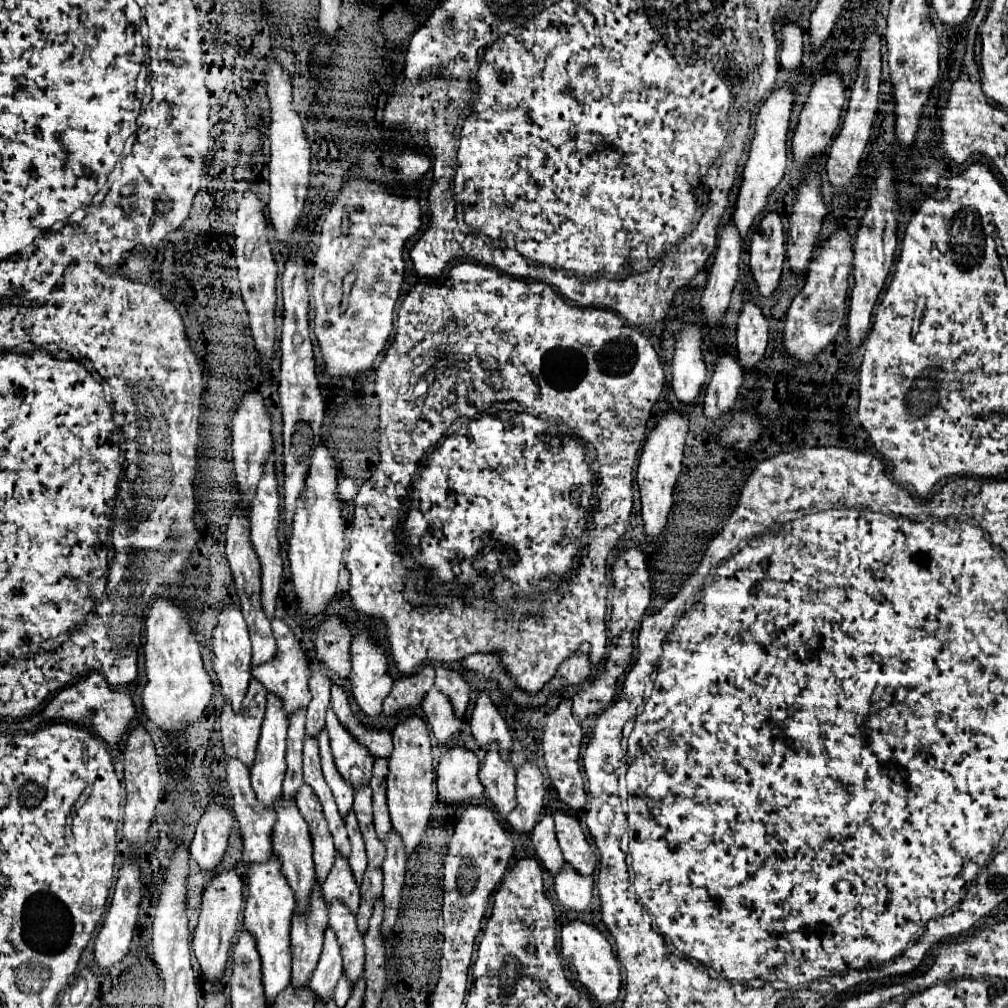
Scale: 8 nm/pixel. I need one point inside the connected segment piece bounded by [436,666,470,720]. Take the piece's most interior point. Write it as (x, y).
(453, 684)

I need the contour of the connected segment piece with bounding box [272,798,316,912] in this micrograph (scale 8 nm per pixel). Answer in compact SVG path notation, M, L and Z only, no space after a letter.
M280 798L276 804L276 814L278 814L278 820L276 820L274 836L272 836L274 854L280 862L280 870L286 878L286 882L290 884L290 888L294 892L294 898L296 898L294 912L296 912L296 910L304 910L304 898L308 898L308 890L312 890L312 882L316 882L314 880L316 878L314 862L312 862L312 840L310 840L308 826L296 808L296 802L288 802L288 800Z

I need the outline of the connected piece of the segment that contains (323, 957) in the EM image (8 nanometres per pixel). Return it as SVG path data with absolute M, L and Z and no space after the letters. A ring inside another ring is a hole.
M328 928L324 934L324 948L322 948L318 966L316 966L308 986L316 998L320 998L322 1002L330 1002L334 998L336 982L340 980L340 976L342 976L340 948L338 948L338 942L336 942L332 930Z

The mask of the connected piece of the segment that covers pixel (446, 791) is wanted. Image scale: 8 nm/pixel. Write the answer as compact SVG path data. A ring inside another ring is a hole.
M456 744L448 748L436 768L436 784L440 800L448 806L472 804L484 800L484 786L478 778L478 756L464 746Z

